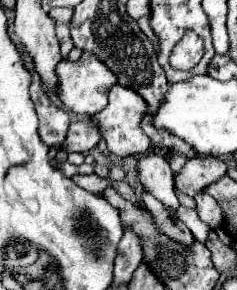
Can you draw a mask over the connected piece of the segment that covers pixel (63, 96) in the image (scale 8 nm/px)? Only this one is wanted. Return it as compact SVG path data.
M84 52L74 62L62 60L56 67L56 74L58 74L58 88L60 88L58 98L62 100L64 108L68 112L82 114L82 116L92 116L96 114L96 110L104 110L104 106L108 104L108 90L110 86L116 84L116 76L108 72L104 62L100 62L100 58L90 52Z

